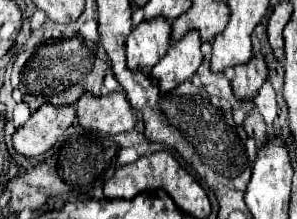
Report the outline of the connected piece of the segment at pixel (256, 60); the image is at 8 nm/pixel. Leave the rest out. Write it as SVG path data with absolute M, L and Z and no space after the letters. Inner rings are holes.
M260 45L254 47L254 57L248 63L234 67L234 79L230 81L230 85L236 99L240 101L252 99L262 87L262 83L268 79L268 67L266 67L266 61L260 57L258 47Z

